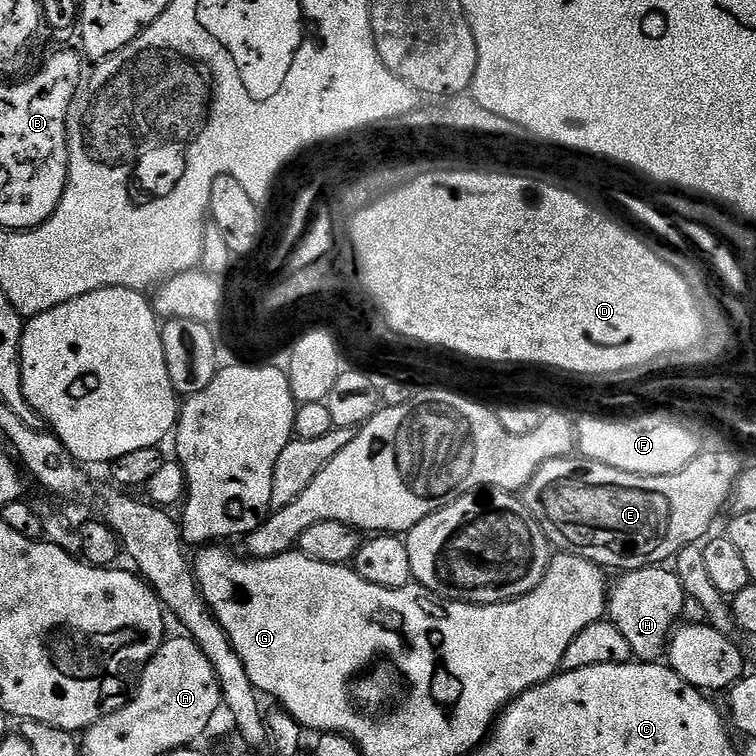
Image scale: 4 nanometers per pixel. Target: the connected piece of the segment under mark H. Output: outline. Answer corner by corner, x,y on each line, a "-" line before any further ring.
668,566
639,568
633,572
624,570
617,576
620,577
608,589
607,619
618,626
618,630
622,630
637,661
645,664
663,661
684,615
684,604
689,598
682,582

